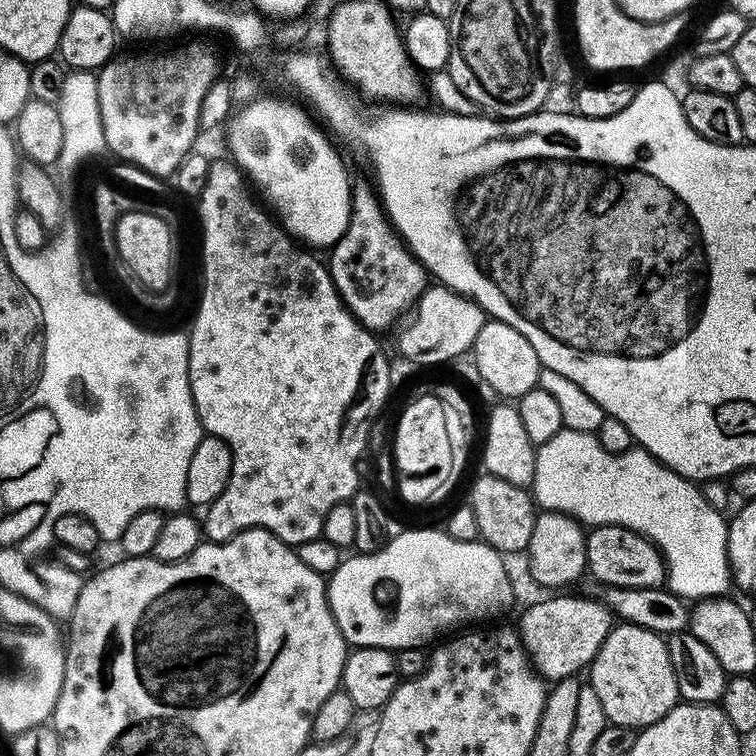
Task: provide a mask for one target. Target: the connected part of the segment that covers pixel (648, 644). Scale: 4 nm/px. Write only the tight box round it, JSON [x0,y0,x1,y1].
[586,622,680,728]

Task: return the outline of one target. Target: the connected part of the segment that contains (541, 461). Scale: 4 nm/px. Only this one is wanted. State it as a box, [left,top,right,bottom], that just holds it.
[530,428,733,602]

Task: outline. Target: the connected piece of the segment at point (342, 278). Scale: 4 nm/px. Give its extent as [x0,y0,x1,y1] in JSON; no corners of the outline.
[326,183,430,334]

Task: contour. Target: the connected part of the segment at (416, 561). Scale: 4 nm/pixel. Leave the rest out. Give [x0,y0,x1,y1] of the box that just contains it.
[326,528,512,650]

